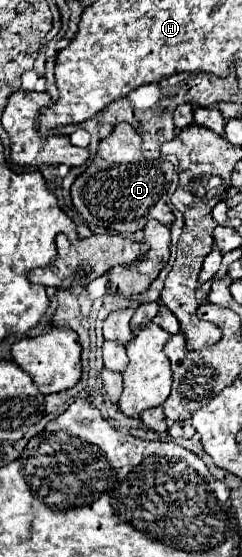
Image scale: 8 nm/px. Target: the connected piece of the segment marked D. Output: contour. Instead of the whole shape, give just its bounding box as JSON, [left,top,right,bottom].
[71,123,175,237]

